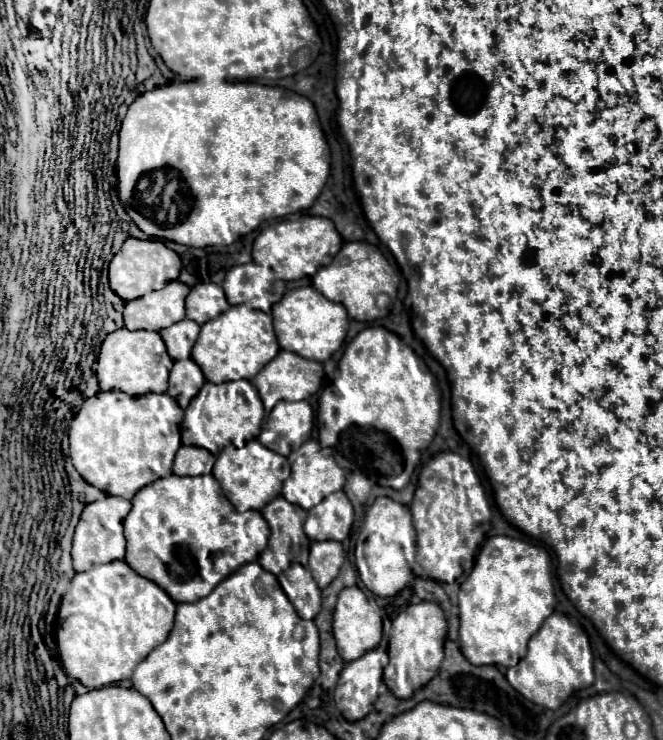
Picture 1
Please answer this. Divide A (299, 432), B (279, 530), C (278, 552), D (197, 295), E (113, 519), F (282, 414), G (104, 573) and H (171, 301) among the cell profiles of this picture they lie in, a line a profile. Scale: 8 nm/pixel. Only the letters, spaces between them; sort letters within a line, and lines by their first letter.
A F
B C
D
E
G
H

